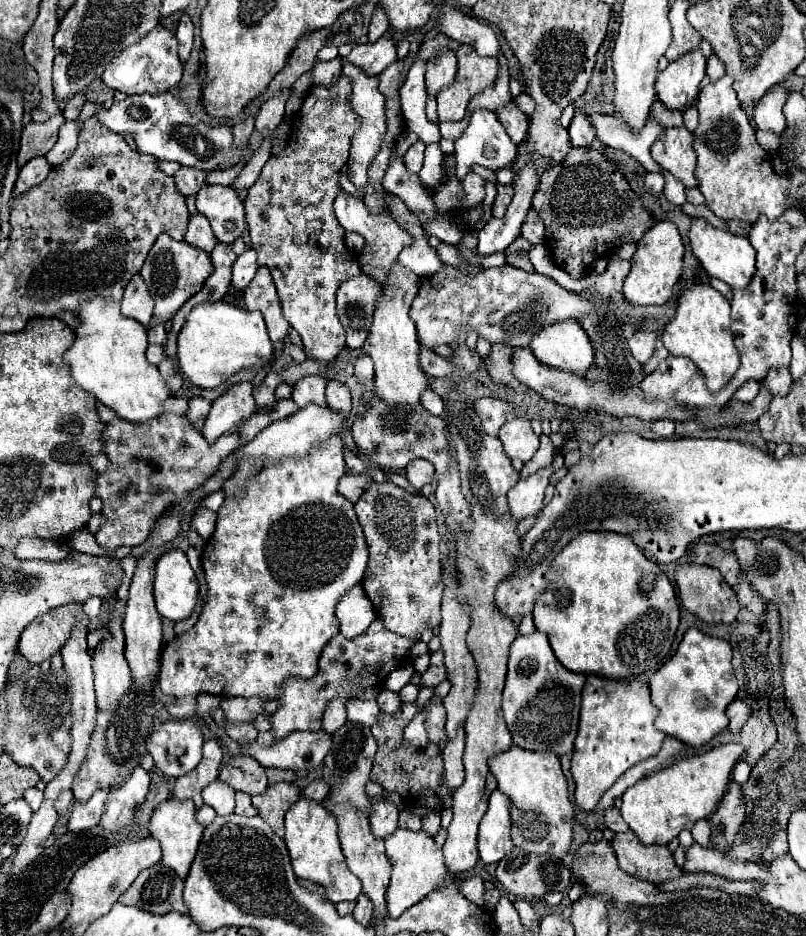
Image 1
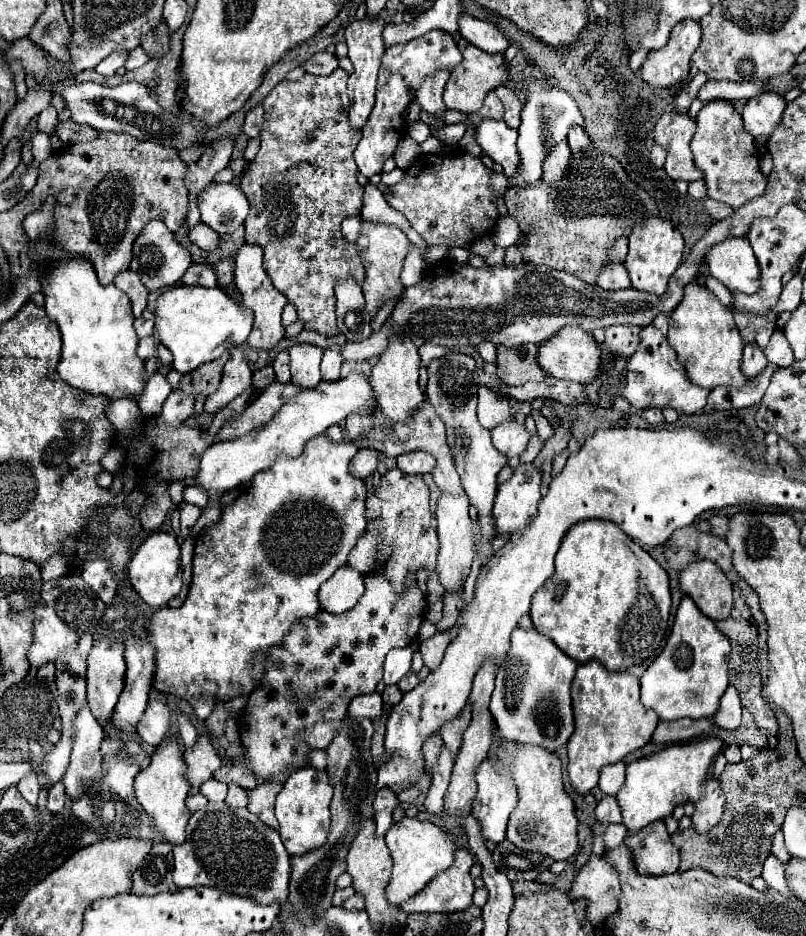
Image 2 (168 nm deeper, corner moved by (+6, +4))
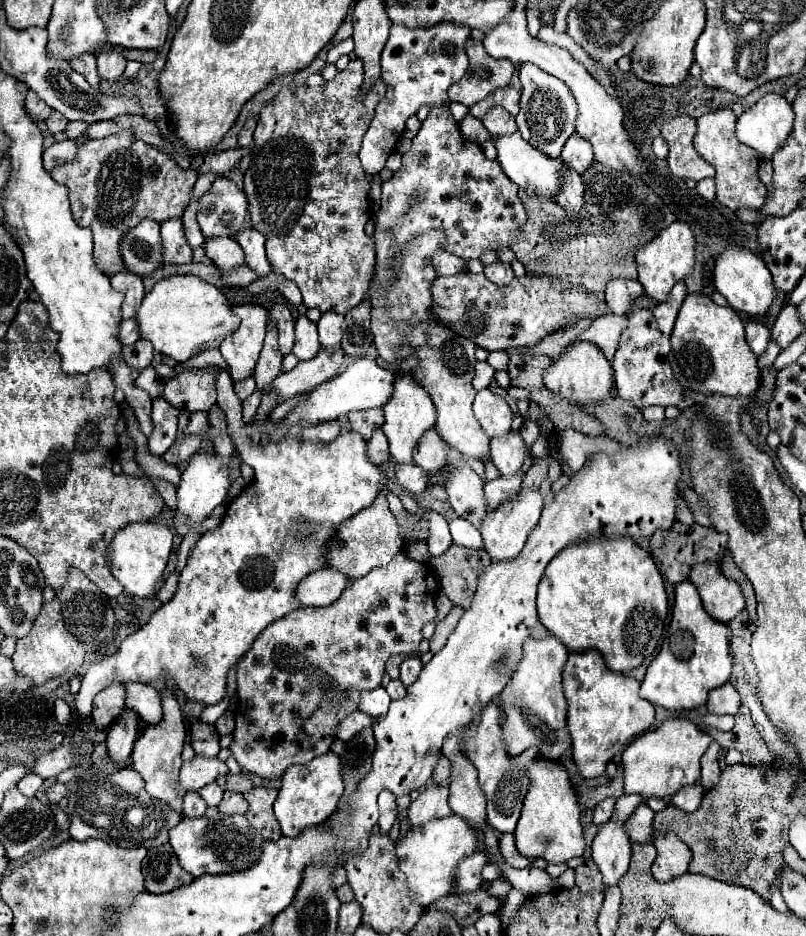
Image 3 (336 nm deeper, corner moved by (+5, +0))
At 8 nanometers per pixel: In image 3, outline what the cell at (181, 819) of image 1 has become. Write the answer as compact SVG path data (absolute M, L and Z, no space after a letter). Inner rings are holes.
M169 688L161 690L159 694L161 694L163 718L161 718L161 722L157 722L153 726L149 726L149 724L143 726L139 738L135 740L135 748L131 754L131 762L133 762L131 766L143 776L145 790L149 796L153 796L155 800L169 802L171 808L181 812L181 800L183 800L185 790L179 786L179 770L181 770L181 750L183 750L183 742L185 742L185 724L183 724L181 708L179 708L175 694Z

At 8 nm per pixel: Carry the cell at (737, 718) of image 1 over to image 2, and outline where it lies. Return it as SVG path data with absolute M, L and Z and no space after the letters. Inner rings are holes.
M728 686L728 690L722 694L720 708L714 714L714 722L726 730L736 730L740 726L740 698L734 686Z

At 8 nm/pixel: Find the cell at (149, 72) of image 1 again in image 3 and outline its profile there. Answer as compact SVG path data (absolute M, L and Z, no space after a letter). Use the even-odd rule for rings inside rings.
M107 50L107 52L101 52L101 54L97 56L99 76L101 76L103 80L109 80L109 82L117 80L117 78L123 74L125 64L127 64L127 60L125 60L123 54L117 52L117 50Z

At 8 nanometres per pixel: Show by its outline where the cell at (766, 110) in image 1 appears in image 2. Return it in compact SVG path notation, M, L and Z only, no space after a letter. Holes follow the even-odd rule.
M764 92L748 100L742 112L746 132L756 138L770 136L774 126L780 122L784 108L786 108L786 100L776 92Z

